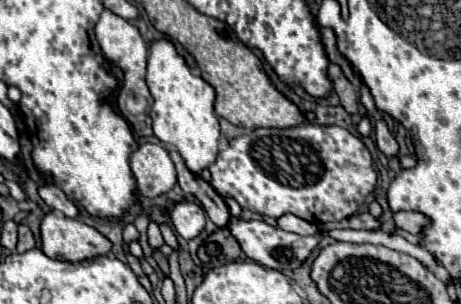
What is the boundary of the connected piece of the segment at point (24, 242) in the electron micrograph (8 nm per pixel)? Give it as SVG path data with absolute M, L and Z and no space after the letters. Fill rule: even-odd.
M26 225L18 227L18 245L16 245L16 253L26 253L34 247L34 237L32 231Z

